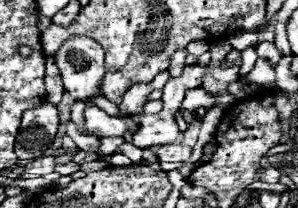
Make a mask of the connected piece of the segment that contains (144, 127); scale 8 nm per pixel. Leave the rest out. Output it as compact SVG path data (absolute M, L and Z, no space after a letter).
M171 78L165 88L163 88L163 100L165 106L159 114L153 116L135 116L133 120L137 122L139 130L133 134L133 144L137 148L151 148L151 146L161 146L161 144L173 144L177 136L181 134L175 122L175 114L181 106L183 94L175 86L175 80Z

